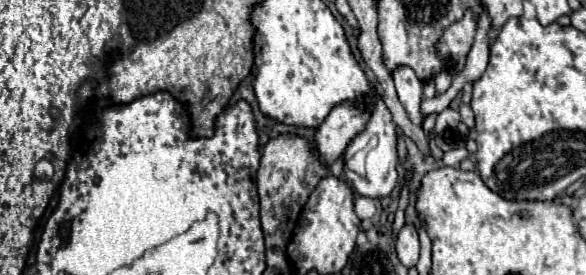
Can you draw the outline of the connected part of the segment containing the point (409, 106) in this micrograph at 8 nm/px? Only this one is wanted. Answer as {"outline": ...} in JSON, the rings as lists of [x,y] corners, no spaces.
{"outline":[[[398,65],[392,69],[392,79],[396,83],[396,91],[400,97],[400,103],[404,105],[410,121],[414,125],[422,125],[424,117],[420,113],[420,101],[422,101],[422,81],[416,77],[416,73],[406,67]]]}

